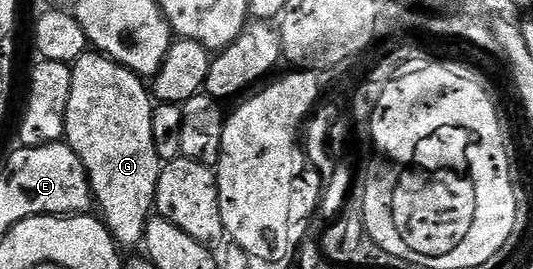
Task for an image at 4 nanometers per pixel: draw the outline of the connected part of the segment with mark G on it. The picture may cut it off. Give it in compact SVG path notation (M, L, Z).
M93 49L72 64L72 89L66 110L65 142L80 157L94 190L94 201L119 248L134 247L146 238L146 222L155 210L154 198L163 162L152 141L155 104L141 78L124 65Z

